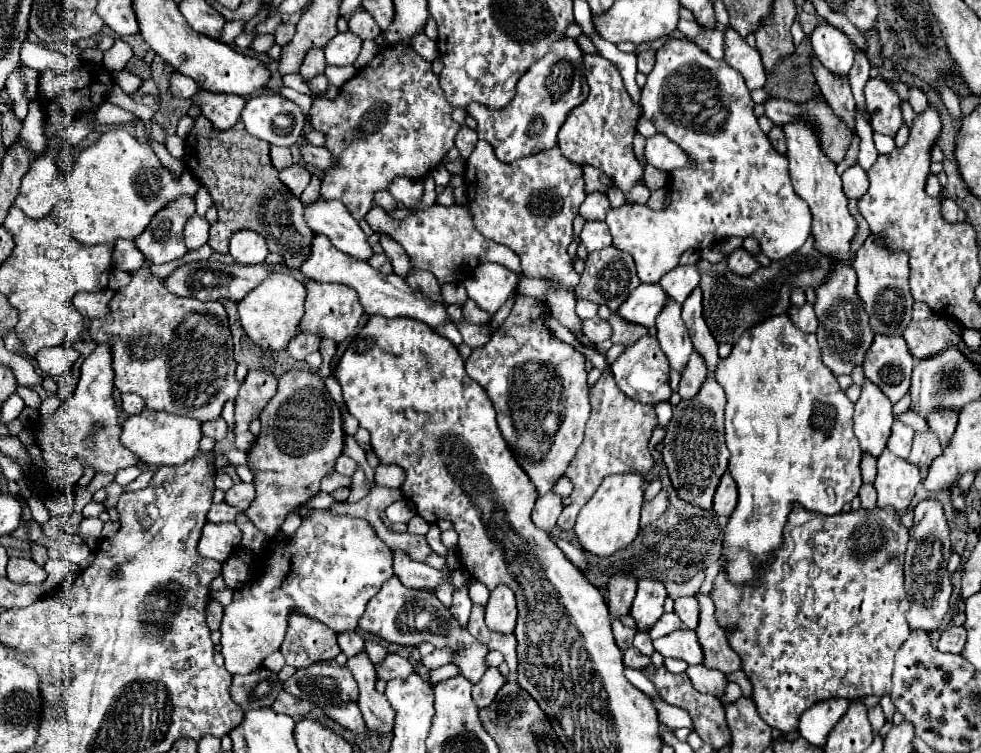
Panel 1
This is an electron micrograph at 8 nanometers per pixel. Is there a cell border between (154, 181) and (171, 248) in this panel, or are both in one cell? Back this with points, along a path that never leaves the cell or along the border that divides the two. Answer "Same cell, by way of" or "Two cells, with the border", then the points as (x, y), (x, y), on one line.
Two cells, with the border (135, 239), (147, 228), (152, 215), (155, 215), (156, 211), (164, 208), (172, 199), (178, 198), (183, 194), (195, 195)

